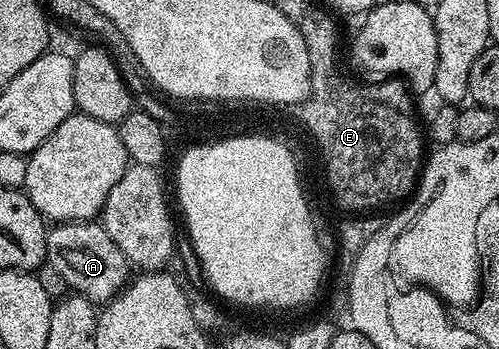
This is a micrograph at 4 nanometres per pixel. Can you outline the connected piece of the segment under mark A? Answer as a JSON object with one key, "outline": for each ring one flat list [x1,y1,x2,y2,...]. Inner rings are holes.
{"outline":[[100,222,54,224,45,237,46,262,62,274,65,285,78,295,84,295,95,305,104,305,125,288,131,278,131,264,107,237]]}

